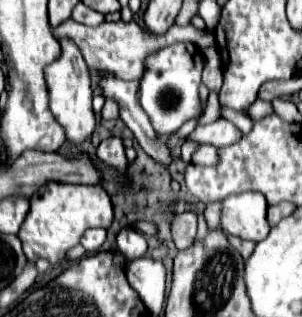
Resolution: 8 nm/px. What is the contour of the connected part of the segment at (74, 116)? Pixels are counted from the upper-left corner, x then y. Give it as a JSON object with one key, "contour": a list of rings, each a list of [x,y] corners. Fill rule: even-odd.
{"contour":[[[60,38],[58,40],[62,46],[62,54],[56,58],[54,64],[44,68],[44,78],[46,86],[50,90],[50,110],[56,116],[56,120],[62,124],[66,130],[66,138],[74,144],[80,144],[94,132],[94,112],[92,112],[92,88],[90,88],[90,74],[88,66],[82,58],[80,48],[72,44],[70,38]]]}

